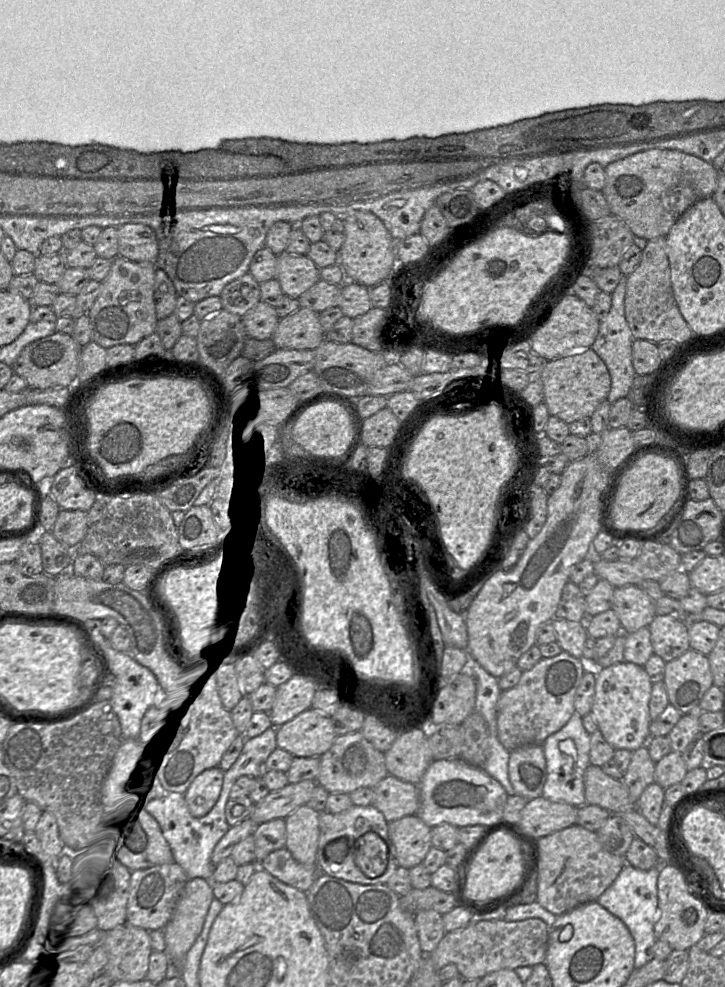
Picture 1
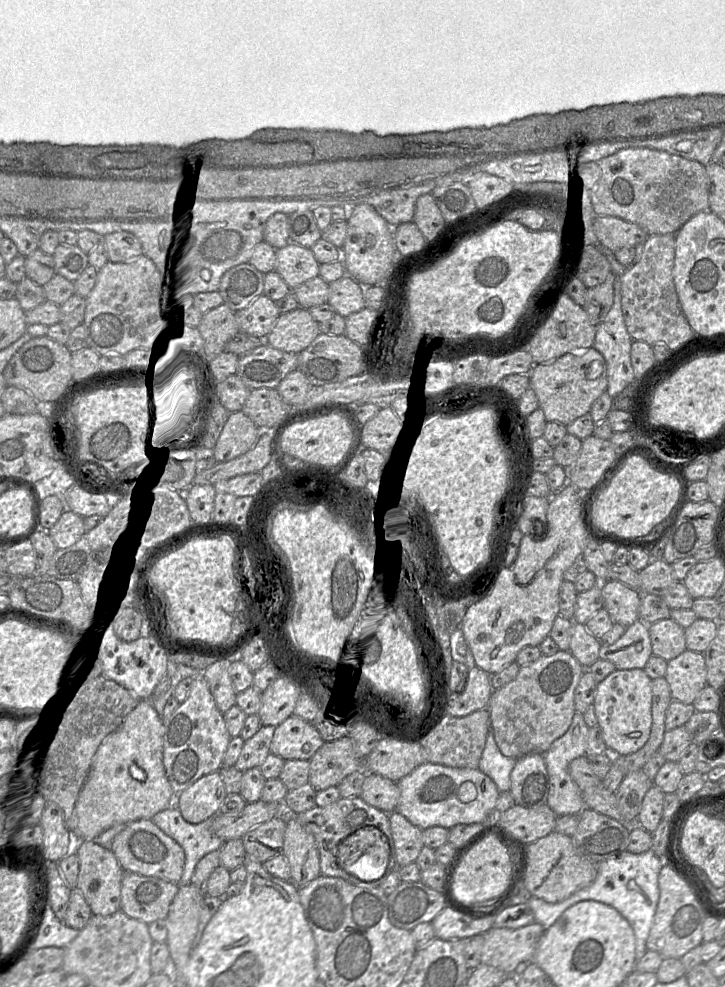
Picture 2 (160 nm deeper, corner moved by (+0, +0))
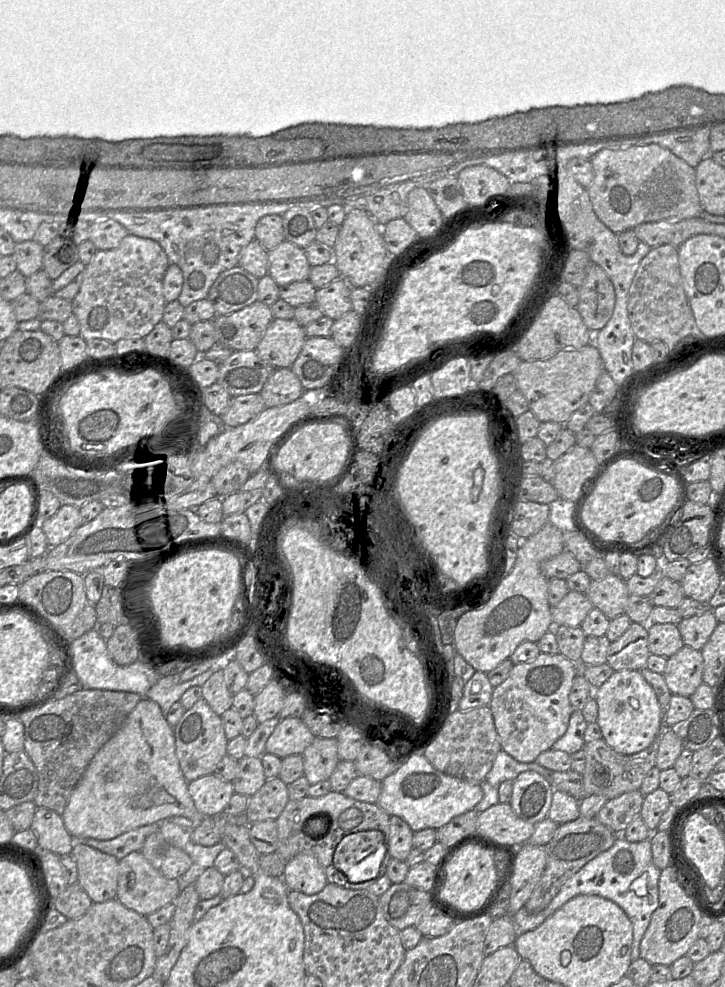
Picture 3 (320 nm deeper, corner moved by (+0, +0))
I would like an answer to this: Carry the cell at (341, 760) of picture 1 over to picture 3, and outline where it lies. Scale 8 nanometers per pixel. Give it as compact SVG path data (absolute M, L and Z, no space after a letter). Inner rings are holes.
M315 737L302 753L302 757L304 776L310 785L328 780L340 761L336 738Z

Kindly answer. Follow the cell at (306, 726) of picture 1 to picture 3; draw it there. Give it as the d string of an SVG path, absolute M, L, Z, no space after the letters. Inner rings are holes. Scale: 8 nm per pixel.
M300 717L281 719L265 745L265 752L281 759L289 755L302 755L315 736Z

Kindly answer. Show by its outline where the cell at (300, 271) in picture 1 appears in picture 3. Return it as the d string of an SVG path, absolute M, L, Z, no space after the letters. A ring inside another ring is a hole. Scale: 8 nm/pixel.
M284 240L269 251L269 274L279 287L309 280L312 266L304 248Z

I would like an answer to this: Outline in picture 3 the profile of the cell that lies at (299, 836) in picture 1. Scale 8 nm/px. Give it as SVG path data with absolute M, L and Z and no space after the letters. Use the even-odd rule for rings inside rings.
M300 853L286 862L282 876L289 891L306 895L319 893L328 883L318 860L311 854Z

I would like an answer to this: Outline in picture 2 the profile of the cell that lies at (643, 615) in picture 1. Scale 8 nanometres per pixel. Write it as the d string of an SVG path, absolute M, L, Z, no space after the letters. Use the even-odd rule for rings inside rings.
M616 580L600 581L600 584L604 608L607 609L614 623L628 627L639 620L641 603L639 590Z

